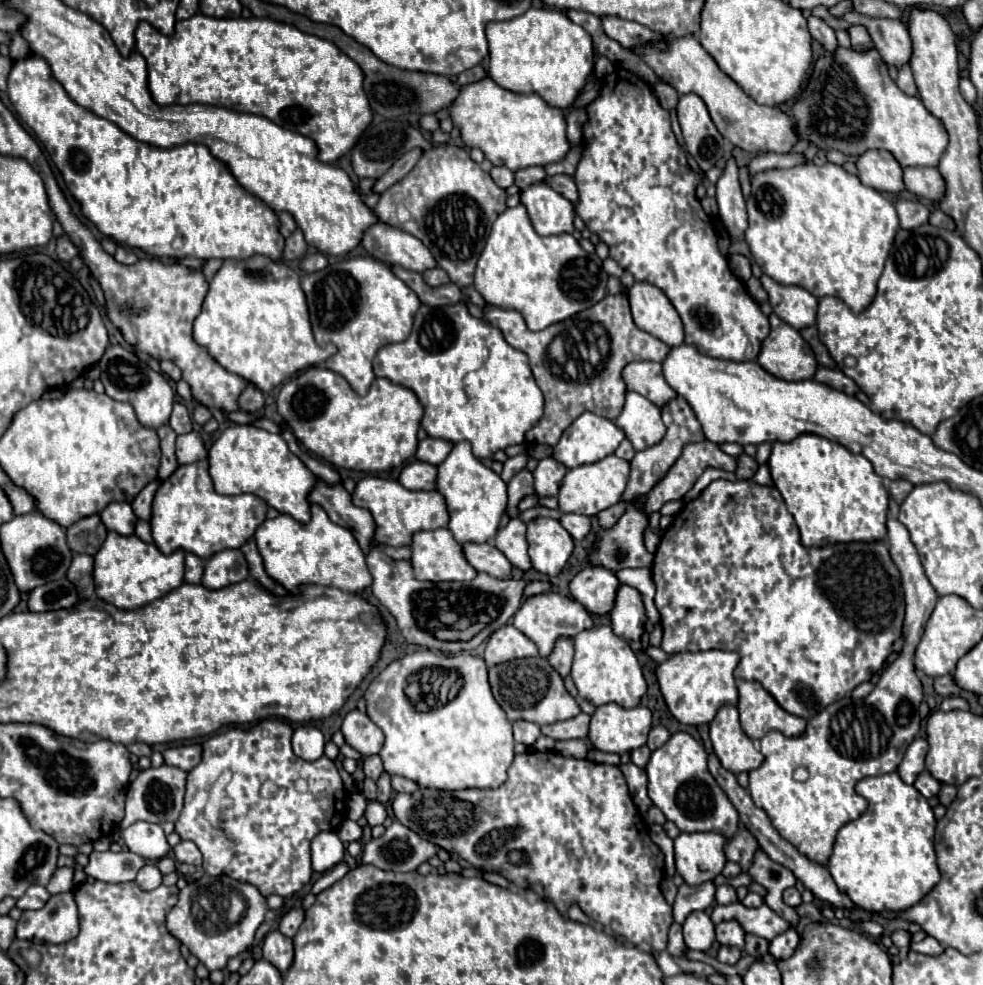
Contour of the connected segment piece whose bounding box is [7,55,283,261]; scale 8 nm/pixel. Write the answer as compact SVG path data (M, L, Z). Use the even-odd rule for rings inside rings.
M37 55L13 63L7 95L17 115L35 131L61 171L67 189L81 205L81 213L103 235L161 259L249 259L263 255L279 261L283 257L283 237L275 229L275 211L247 193L205 145L189 143L161 149L137 143L115 123L71 101L65 89L51 79L47 61Z

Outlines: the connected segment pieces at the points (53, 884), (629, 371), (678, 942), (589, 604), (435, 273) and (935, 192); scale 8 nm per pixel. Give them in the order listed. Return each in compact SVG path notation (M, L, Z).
M59 867L59 869L53 873L53 879L49 881L47 891L49 891L51 895L53 895L53 893L71 891L71 889L73 889L71 877L73 877L73 869L71 869L71 867Z
M631 361L623 369L623 381L629 391L637 391L655 405L663 407L677 393L667 385L661 363L653 361Z
M673 923L669 927L669 945L667 945L667 953L675 955L675 957L681 957L685 949L685 943L683 943L683 935L681 935L681 925L679 923Z
M583 567L569 583L571 595L589 611L589 613L609 613L613 609L615 591L619 587L619 579L615 573L605 567Z
M441 267L427 269L427 271L423 271L421 275L423 275L423 281L425 281L429 287L439 287L439 285L449 283L449 275L447 275Z
M905 167L903 183L913 195L933 201L939 201L945 193L945 183L935 167Z

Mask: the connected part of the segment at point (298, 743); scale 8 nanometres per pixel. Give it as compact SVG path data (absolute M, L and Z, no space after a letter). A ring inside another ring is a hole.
M301 725L293 733L293 751L305 761L315 761L323 755L323 733L311 725Z

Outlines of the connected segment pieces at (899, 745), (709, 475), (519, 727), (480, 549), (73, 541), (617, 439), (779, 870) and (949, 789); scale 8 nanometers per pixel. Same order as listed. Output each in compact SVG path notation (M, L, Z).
M889 499L887 541L889 541L891 557L901 571L905 603L907 603L905 625L903 625L905 645L901 649L901 657L897 657L897 661L881 675L881 681L875 685L871 695L867 695L865 699L853 699L853 697L839 699L837 703L829 705L825 711L821 711L819 715L809 719L803 735L785 737L777 731L767 733L759 741L759 745L761 745L759 751L763 753L765 761L761 763L761 767L757 767L749 773L749 793L751 793L753 803L769 815L773 827L779 831L779 835L783 839L793 843L799 849L801 855L805 855L807 859L811 859L815 863L821 863L821 865L831 857L835 833L845 823L857 819L867 809L867 799L863 799L861 795L855 793L857 781L861 781L863 777L869 777L869 775L885 775L885 773L895 771L899 761L903 759L903 753L905 753L907 745L915 739L915 735L921 729L919 703L923 699L923 689L921 689L921 681L915 675L913 653L915 653L915 647L917 647L917 643L923 635L925 623L927 623L939 595L937 595L935 587L931 587L931 583L929 583L929 579L923 571L923 565L919 561L919 555L915 551L915 545L911 543L909 531L903 523L899 523L897 515L899 515L899 505L893 499Z
M707 469L707 471L697 479L697 483L693 485L693 489L683 497L683 501L693 501L711 481L717 481L717 479L737 481L737 475L735 475L735 473L727 473L727 471L723 471L723 469Z
M515 721L513 723L513 735L515 735L515 741L517 743L523 743L523 745L531 747L537 741L537 737L541 735L541 731L539 731L539 725L537 723Z
M463 543L463 555L471 567L477 571L489 573L491 577L509 579L511 577L511 563L507 557L491 543Z
M99 515L79 519L67 529L67 543L73 553L95 555L103 545L105 537L107 537L107 529L103 527Z
M585 411L583 415L579 415L561 435L561 441L553 447L553 457L563 463L565 467L573 469L585 463L595 463L611 453L615 453L615 449L619 447L619 443L625 439L625 433L621 427L617 427L611 419L595 415L591 411Z
M763 849L755 851L755 857L753 857L751 867L749 867L747 873L749 873L749 877L753 881L757 881L759 885L765 887L765 891L767 891L767 895L765 895L767 907L771 907L777 915L781 915L785 921L789 921L789 923L795 925L799 921L795 909L789 907L789 905L785 905L783 899L781 899L783 891L787 887L793 887L795 881L797 881L793 877L793 873L787 867L771 861Z
M941 785L941 791L939 791L937 797L939 797L941 805L949 807L949 803L955 799L955 795L957 795L957 789L953 785Z

